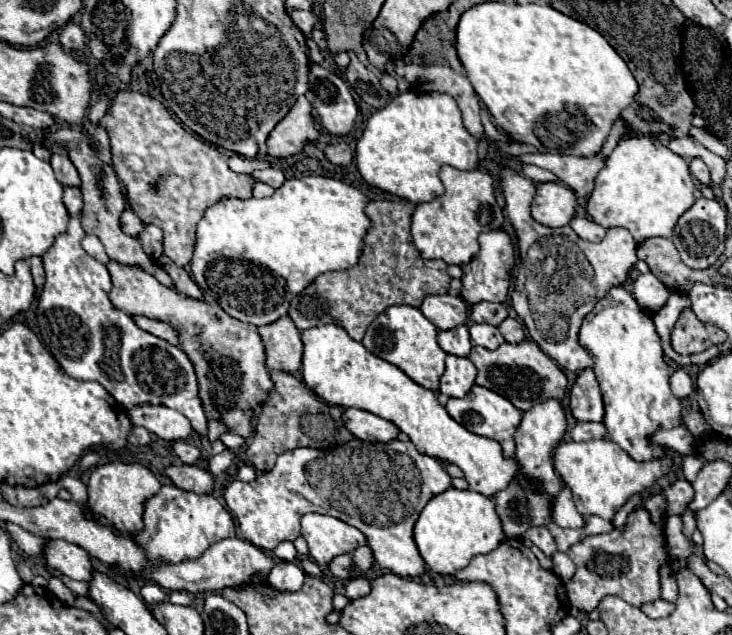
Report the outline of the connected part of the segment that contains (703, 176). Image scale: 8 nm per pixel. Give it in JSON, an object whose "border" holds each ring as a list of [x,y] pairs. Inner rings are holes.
{"border":[[[692,158],[692,162],[690,162],[690,172],[692,172],[692,176],[698,180],[698,182],[702,182],[702,184],[710,184],[710,172],[708,172],[708,166],[700,160],[700,158]]]}

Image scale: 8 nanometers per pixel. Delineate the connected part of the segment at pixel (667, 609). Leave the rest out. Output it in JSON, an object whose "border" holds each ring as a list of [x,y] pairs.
{"border":[[[656,600],[656,602],[650,602],[650,604],[640,606],[640,610],[642,610],[648,618],[666,618],[668,614],[672,614],[674,604],[666,602],[666,600]]]}

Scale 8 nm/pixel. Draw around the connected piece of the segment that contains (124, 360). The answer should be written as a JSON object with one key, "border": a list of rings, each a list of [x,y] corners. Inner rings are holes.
{"border":[[[70,218],[68,230],[60,234],[48,254],[42,256],[46,272],[46,284],[38,300],[42,342],[70,378],[100,382],[126,410],[142,402],[174,408],[190,420],[196,434],[206,436],[208,420],[202,410],[196,372],[190,358],[182,348],[140,330],[132,316],[112,306],[108,298],[112,290],[110,274],[104,264],[84,252],[80,246],[82,238],[84,230],[80,220]],[[52,314],[68,314],[68,318],[76,318],[84,338],[76,338],[72,330],[64,330],[64,322],[52,322]]]}

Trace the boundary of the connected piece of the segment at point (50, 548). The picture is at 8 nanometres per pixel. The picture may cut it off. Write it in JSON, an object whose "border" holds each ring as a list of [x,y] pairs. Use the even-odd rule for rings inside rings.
{"border":[[[48,540],[42,556],[52,568],[60,570],[62,574],[66,574],[74,580],[88,582],[92,576],[90,556],[86,550],[82,550],[76,544],[70,544],[64,540]]]}

